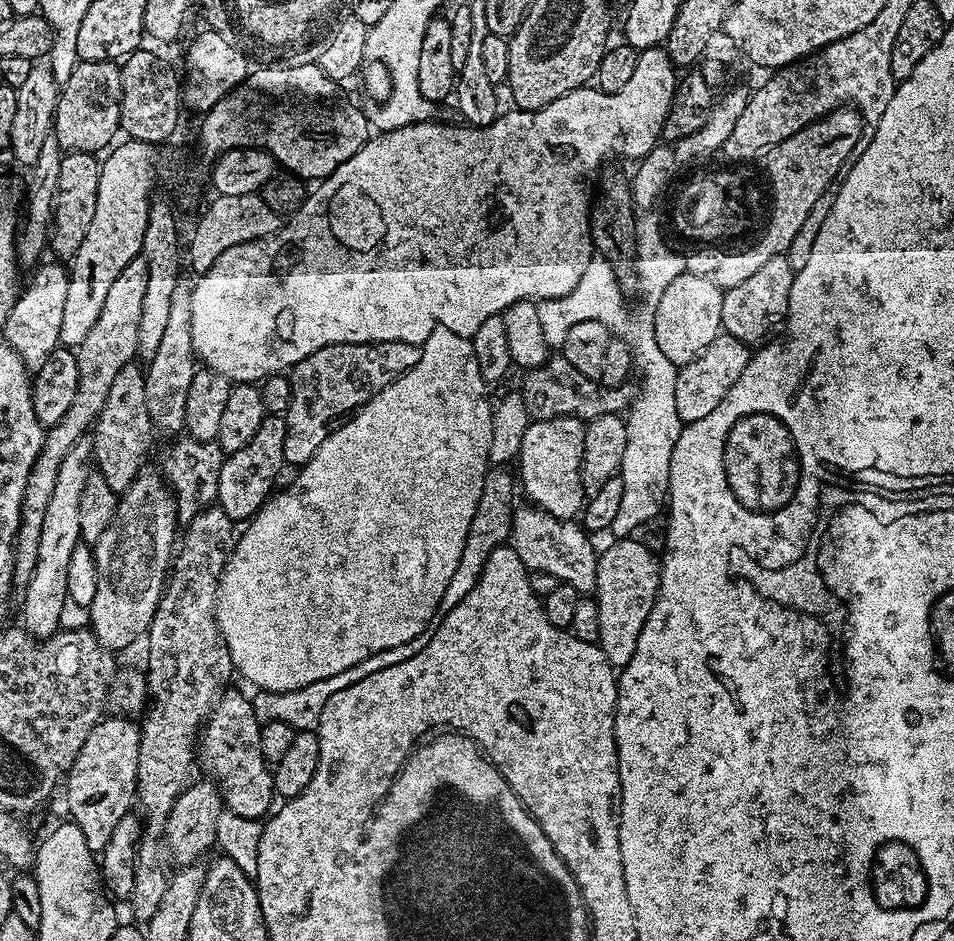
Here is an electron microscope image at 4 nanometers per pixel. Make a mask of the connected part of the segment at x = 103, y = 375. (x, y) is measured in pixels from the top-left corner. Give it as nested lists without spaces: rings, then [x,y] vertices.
[[[142,254],[126,262],[122,274],[114,278],[110,291],[106,294],[106,302],[102,302],[102,314],[98,314],[98,322],[94,322],[86,338],[82,338],[79,348],[75,349],[78,358],[78,394],[74,396],[73,405],[70,410],[66,410],[61,421],[45,431],[44,445],[30,470],[30,478],[26,480],[26,494],[22,496],[20,525],[16,531],[16,542],[12,545],[12,582],[17,589],[23,590],[27,586],[34,574],[34,566],[38,566],[38,542],[42,539],[46,506],[50,506],[50,494],[54,494],[54,482],[58,482],[58,472],[62,470],[66,454],[70,454],[70,450],[74,450],[74,446],[89,435],[107,396],[110,395],[110,386],[114,386],[114,382],[125,375],[124,367],[132,359],[137,359],[140,350],[138,326],[142,315],[142,301],[146,295],[146,278],[146,258]]]

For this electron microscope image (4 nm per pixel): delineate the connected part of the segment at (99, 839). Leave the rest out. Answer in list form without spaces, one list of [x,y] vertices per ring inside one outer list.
[[[112,714],[90,730],[90,738],[82,742],[82,750],[78,752],[78,758],[74,758],[66,777],[68,812],[72,815],[69,816],[71,823],[86,834],[86,846],[90,846],[93,854],[103,853],[110,842],[110,834],[114,834],[114,826],[133,811],[139,749],[139,727],[131,719]]]

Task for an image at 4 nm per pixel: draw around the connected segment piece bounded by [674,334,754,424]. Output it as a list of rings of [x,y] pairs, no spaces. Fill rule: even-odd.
[[[721,334],[698,354],[689,364],[679,365],[678,387],[674,399],[677,400],[678,418],[684,424],[698,422],[698,418],[706,418],[706,414],[711,414],[718,407],[718,402],[730,394],[730,386],[742,378],[742,370],[752,361],[753,349],[749,345],[743,344],[738,338]]]

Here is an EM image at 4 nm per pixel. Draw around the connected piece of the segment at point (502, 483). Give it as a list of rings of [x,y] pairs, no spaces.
[[[504,466],[489,467],[484,475],[482,482],[482,498],[478,498],[478,510],[470,522],[470,530],[466,538],[466,546],[462,546],[462,558],[458,558],[458,570],[454,570],[454,575],[450,578],[450,586],[446,586],[446,594],[442,594],[440,603],[440,612],[449,612],[478,582],[482,570],[486,566],[486,558],[495,548],[501,547],[512,535],[512,513],[514,503],[512,504],[512,495],[518,492],[518,484],[508,473],[509,469]]]

